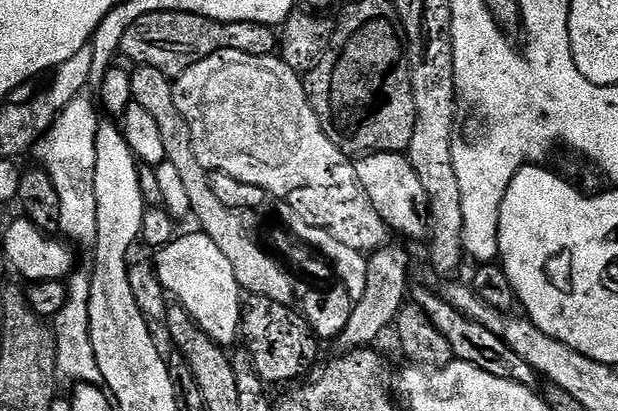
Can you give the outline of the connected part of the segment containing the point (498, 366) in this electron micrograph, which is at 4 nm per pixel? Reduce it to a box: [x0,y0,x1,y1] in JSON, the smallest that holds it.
[414,289,538,389]

